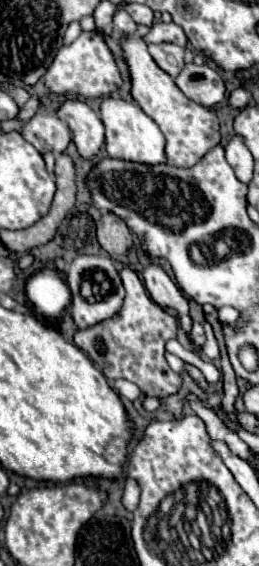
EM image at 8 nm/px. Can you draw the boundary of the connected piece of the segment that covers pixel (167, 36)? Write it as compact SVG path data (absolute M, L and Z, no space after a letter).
M164 22L152 24L150 32L148 32L146 36L142 36L142 40L144 40L146 44L150 44L150 42L154 42L154 44L172 42L172 44L178 44L178 46L186 46L186 34L184 34L184 30L182 30L178 24L174 24L174 22L170 22L170 24L164 24Z

